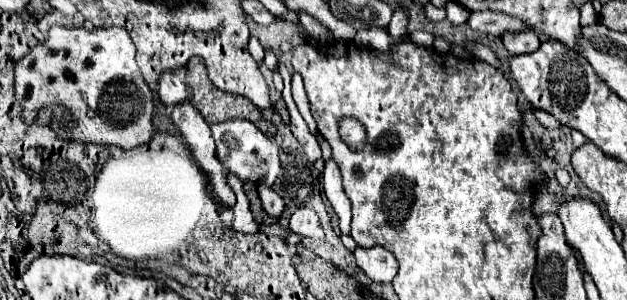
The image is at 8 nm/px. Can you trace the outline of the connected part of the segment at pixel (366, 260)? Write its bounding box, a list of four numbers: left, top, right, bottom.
[355,246,397,284]

